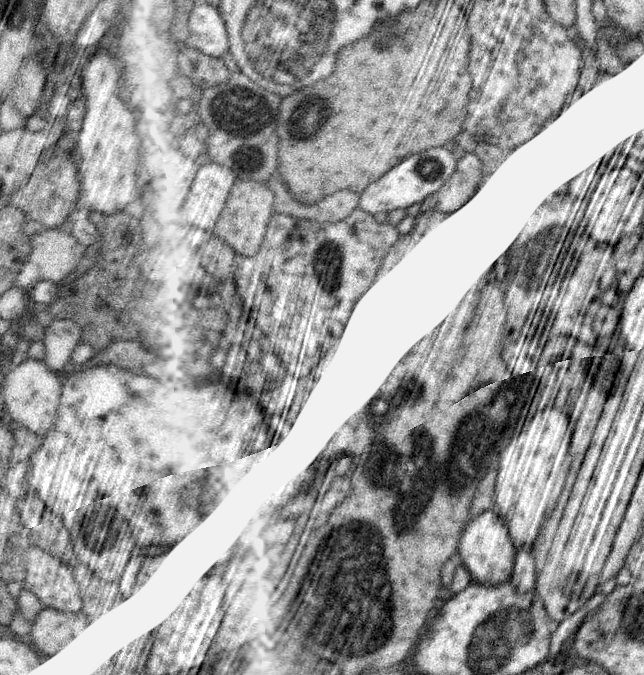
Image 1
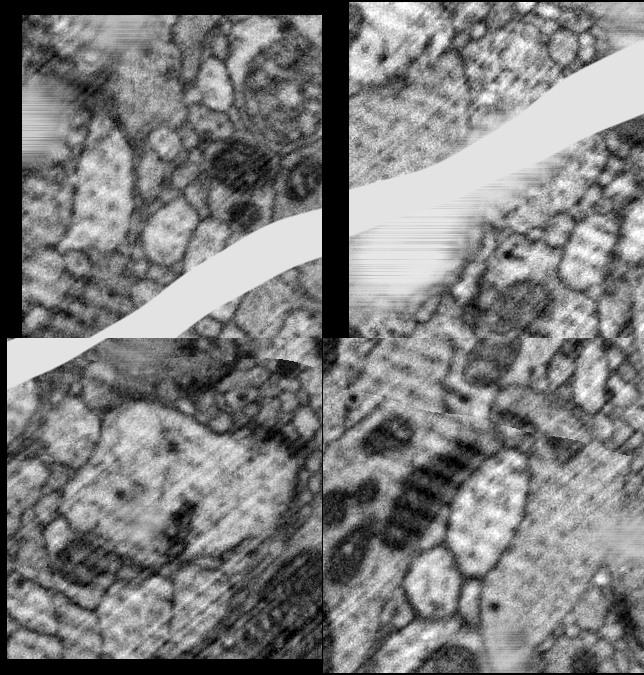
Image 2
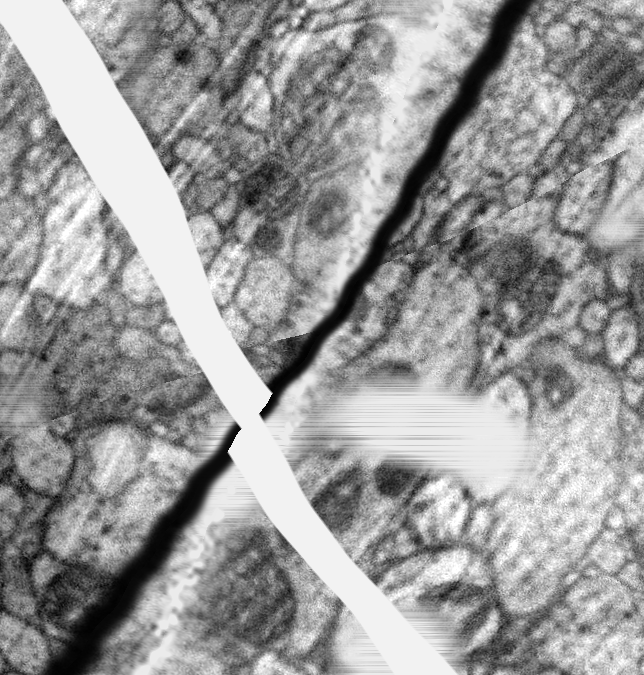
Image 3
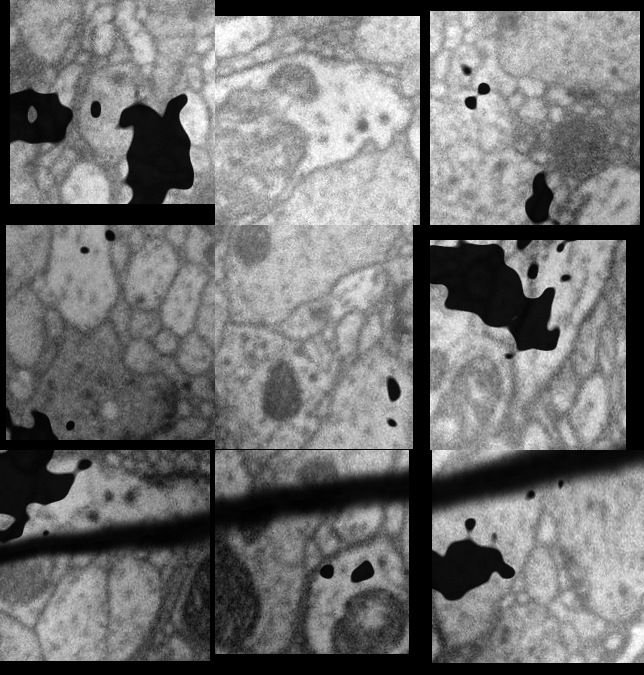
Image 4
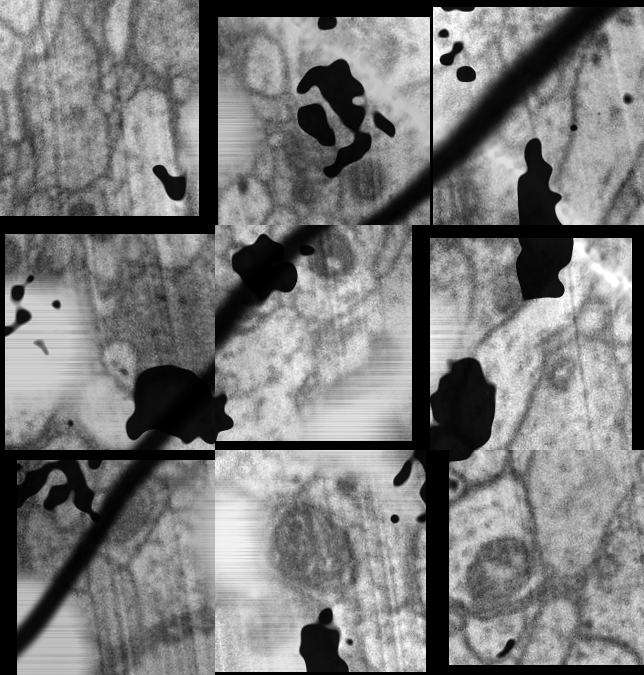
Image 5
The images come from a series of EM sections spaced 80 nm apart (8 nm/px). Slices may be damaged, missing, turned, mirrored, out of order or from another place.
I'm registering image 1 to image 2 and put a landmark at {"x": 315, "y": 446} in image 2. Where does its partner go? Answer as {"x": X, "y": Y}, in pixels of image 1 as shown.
{"x": 289, "y": 394}

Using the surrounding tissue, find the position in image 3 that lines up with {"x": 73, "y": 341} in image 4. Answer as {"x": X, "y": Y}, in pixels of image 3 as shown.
{"x": 64, "y": 327}

